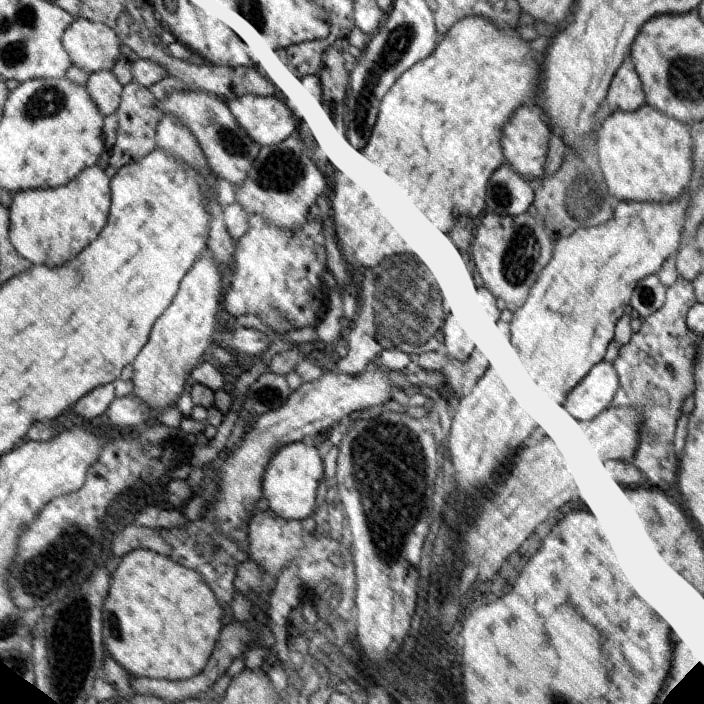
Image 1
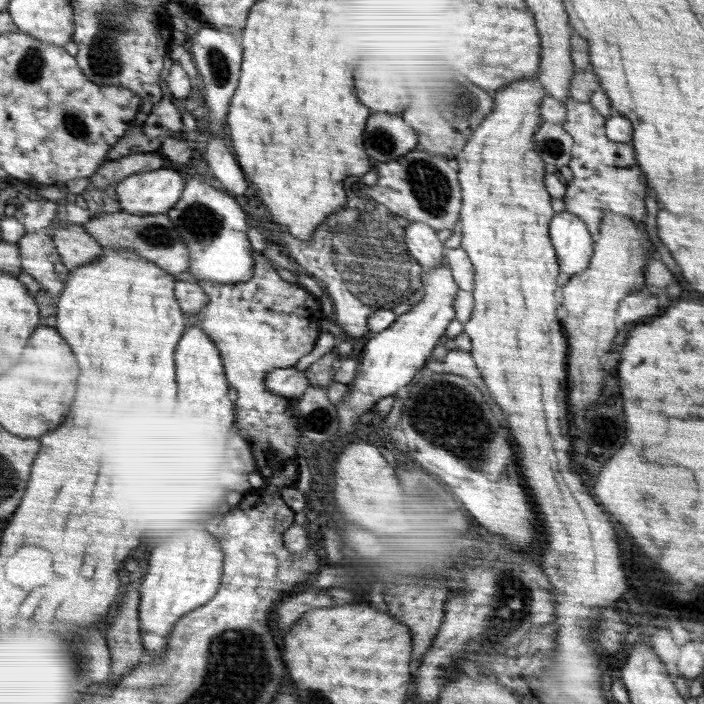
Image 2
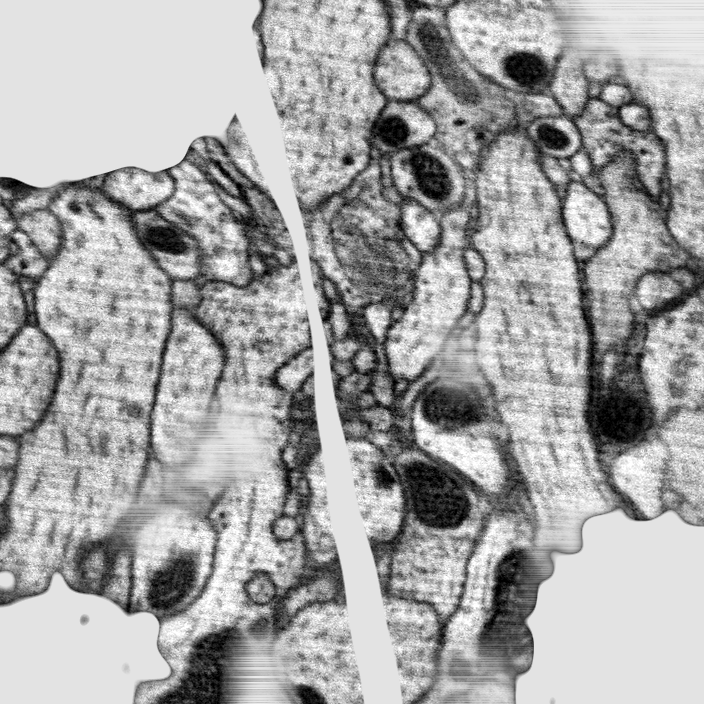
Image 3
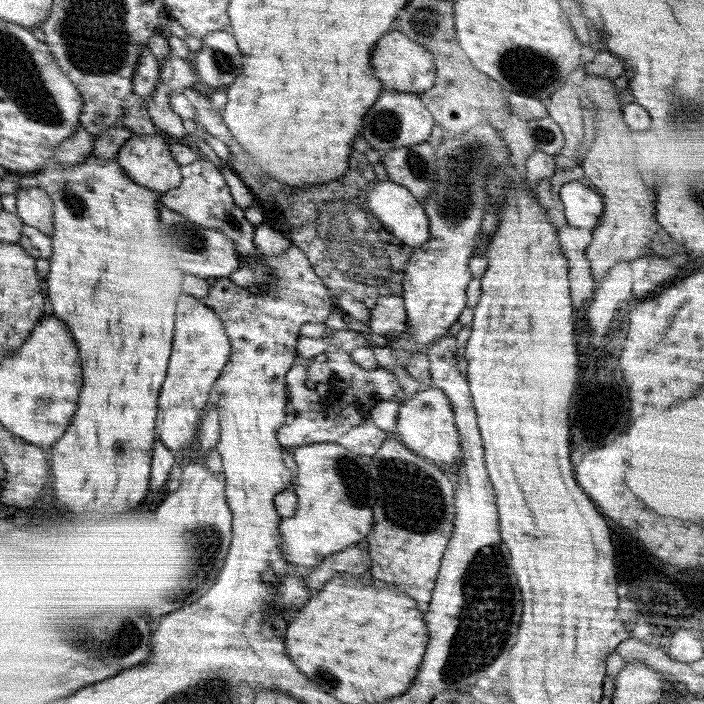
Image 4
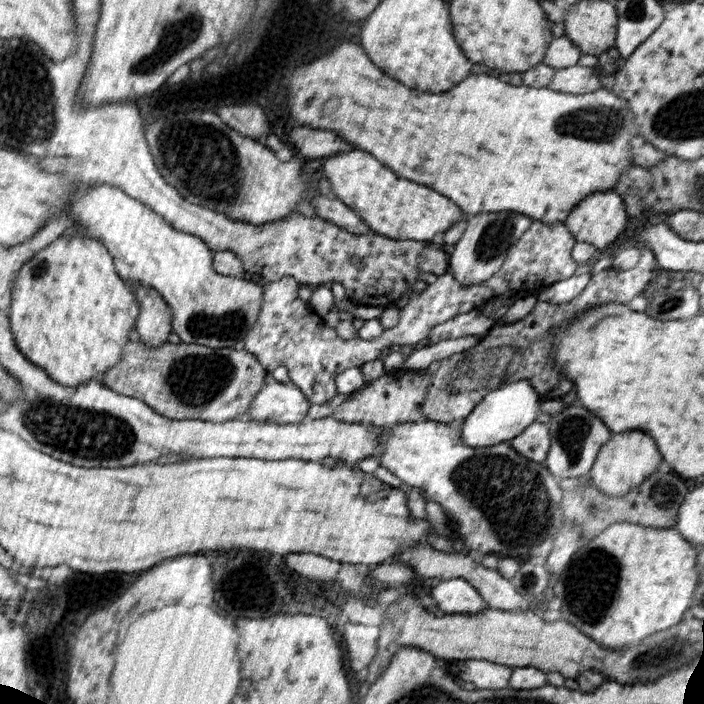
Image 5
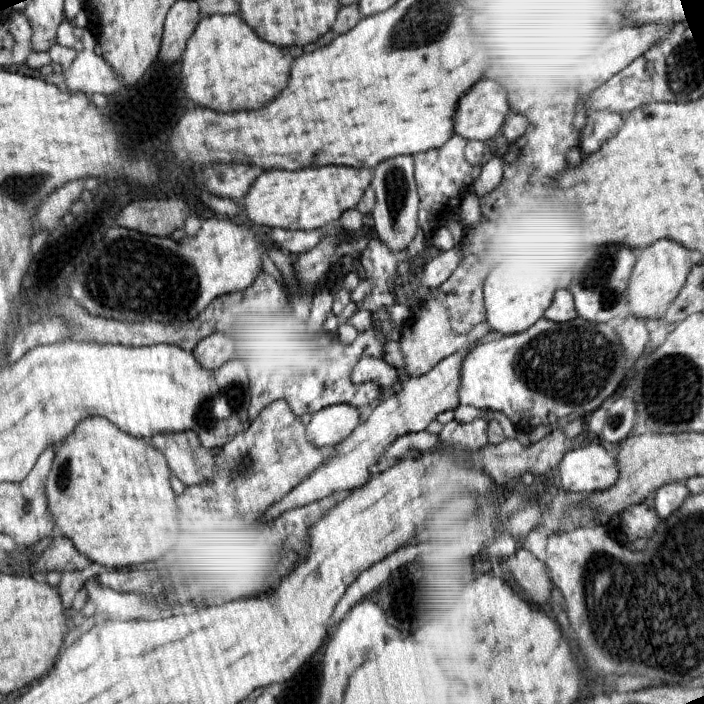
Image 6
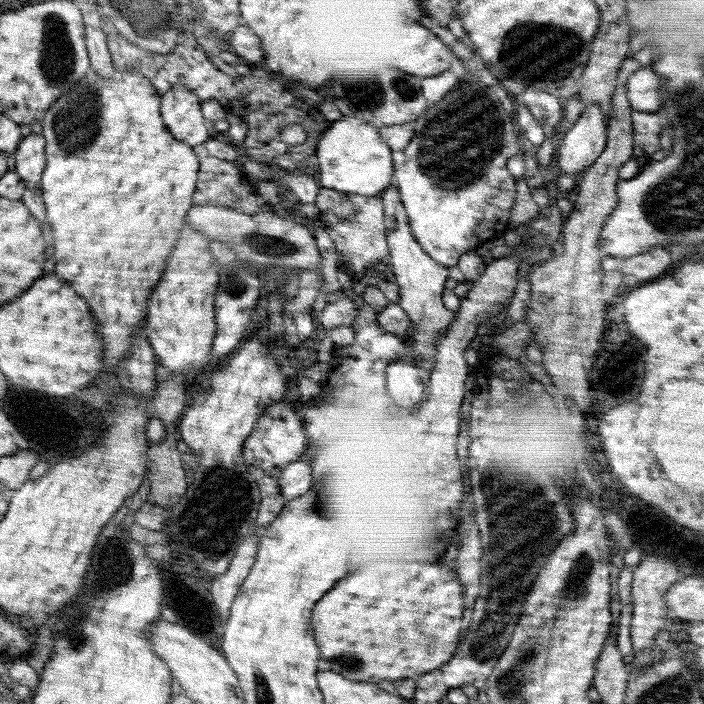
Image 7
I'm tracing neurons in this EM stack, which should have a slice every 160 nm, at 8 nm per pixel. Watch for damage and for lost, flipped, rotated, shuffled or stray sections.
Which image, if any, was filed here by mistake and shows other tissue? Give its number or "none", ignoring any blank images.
none

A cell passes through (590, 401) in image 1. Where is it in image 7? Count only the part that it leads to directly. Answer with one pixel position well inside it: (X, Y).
(582, 145)

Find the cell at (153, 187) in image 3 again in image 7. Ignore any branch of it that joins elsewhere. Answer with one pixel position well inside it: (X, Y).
(183, 111)

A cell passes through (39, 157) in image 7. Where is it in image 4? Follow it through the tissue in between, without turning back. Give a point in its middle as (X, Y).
(35, 208)

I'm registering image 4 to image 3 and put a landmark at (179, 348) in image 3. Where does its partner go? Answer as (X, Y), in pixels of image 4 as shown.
(184, 348)

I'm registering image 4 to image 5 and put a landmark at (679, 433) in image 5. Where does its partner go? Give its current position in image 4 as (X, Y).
(363, 11)

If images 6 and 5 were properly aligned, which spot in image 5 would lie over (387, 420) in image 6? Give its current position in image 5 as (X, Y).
(331, 432)

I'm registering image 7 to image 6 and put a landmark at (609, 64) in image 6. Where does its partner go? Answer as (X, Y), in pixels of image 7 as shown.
(188, 12)

